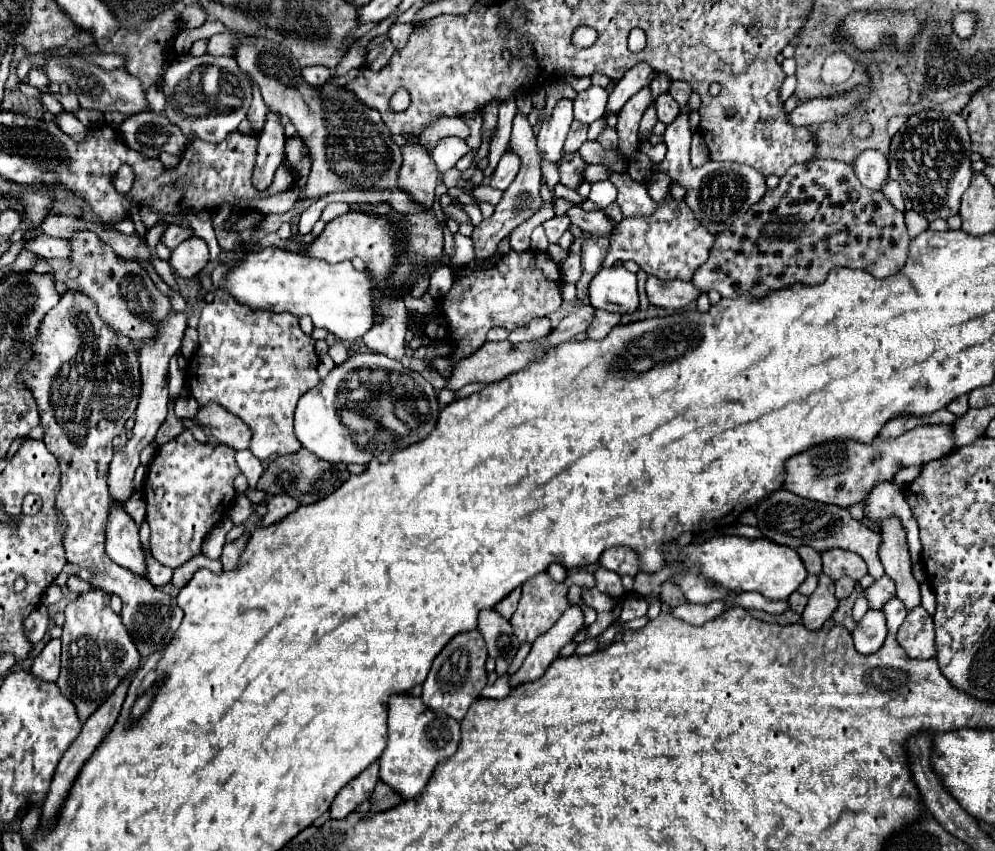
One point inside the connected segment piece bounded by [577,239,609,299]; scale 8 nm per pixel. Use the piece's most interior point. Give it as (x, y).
(594, 250)

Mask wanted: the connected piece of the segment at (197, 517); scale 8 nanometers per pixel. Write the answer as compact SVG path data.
M185 429L181 435L171 439L169 443L161 445L149 465L145 487L143 487L143 499L147 503L147 521L151 527L151 555L165 567L179 567L185 561L197 557L201 553L201 541L209 535L209 531L227 517L231 503L235 501L235 477L241 473L235 461L235 449L227 445L211 445L211 443L199 443L189 429Z

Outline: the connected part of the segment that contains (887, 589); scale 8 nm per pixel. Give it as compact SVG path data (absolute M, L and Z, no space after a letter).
M883 575L869 589L865 589L865 599L869 603L869 609L881 609L893 595L895 595L895 583L891 581L889 575Z

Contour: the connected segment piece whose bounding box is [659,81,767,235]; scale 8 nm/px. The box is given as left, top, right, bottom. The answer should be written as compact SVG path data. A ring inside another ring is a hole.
M673 81L669 93L671 97L675 97L679 105L679 117L671 125L667 125L667 131L663 135L667 145L667 155L663 159L663 165L659 165L659 171L665 173L671 179L671 183L677 183L685 189L687 207L693 209L695 217L699 217L701 225L707 227L707 231L719 235L723 229L731 225L731 221L735 221L735 217L743 217L743 213L747 213L747 209L751 209L751 205L755 205L755 201L763 197L763 193L767 191L765 179L759 175L759 171L741 163L707 161L701 167L693 167L689 163L689 133L691 133L689 97L693 89L691 85L687 85L687 81Z

